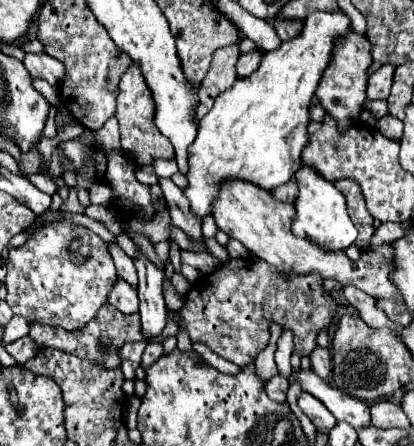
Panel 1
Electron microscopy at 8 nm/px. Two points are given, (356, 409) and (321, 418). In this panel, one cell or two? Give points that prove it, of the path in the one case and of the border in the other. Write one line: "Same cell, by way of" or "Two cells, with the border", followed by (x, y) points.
Two cells, with the border (303, 391), (312, 393), (320, 402), (323, 402), (328, 407), (328, 410), (332, 412), (337, 422)

